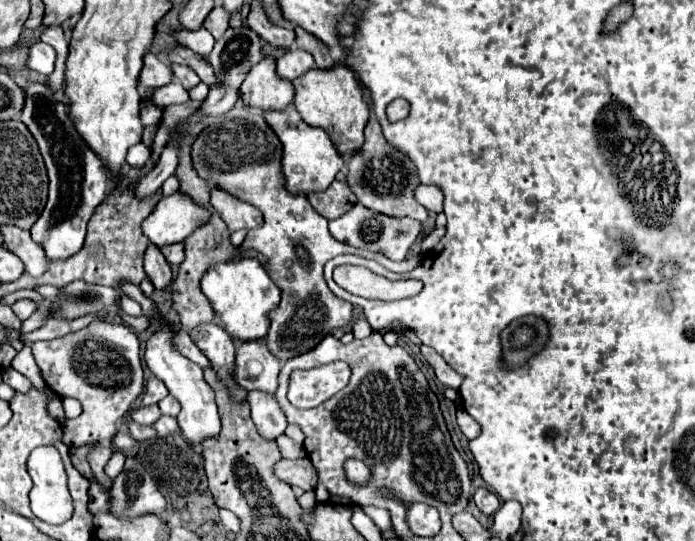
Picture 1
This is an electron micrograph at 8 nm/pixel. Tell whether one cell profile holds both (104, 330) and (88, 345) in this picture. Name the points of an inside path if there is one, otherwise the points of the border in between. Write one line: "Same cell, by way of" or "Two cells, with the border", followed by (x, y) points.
Same cell, by way of (101, 342)

